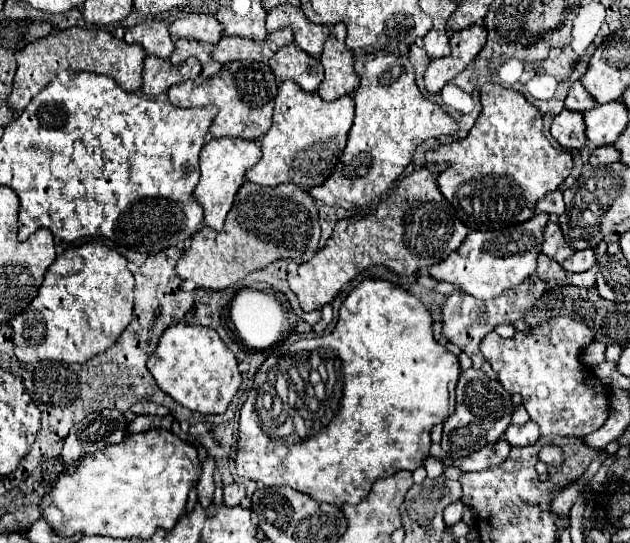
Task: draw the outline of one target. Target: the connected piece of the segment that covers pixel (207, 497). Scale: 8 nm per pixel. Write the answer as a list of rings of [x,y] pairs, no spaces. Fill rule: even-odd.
[[[207,457],[203,461],[203,475],[197,483],[197,497],[199,497],[199,503],[203,509],[207,509],[213,501],[213,491],[215,491],[213,471],[215,471],[215,461],[213,461],[213,457]]]

